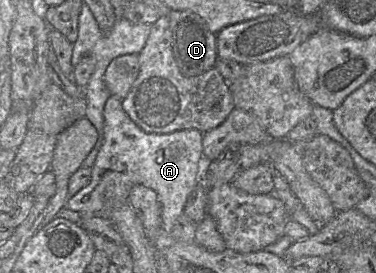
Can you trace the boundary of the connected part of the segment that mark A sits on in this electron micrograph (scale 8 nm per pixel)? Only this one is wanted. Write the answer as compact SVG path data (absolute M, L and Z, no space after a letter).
M111 96L106 101L103 116L103 144L91 167L91 180L67 199L65 207L85 217L110 219L115 209L128 203L133 186L143 185L156 192L161 206L161 228L171 233L201 177L205 161L203 133L196 129L165 134L146 133L127 115L122 99L117 96Z

